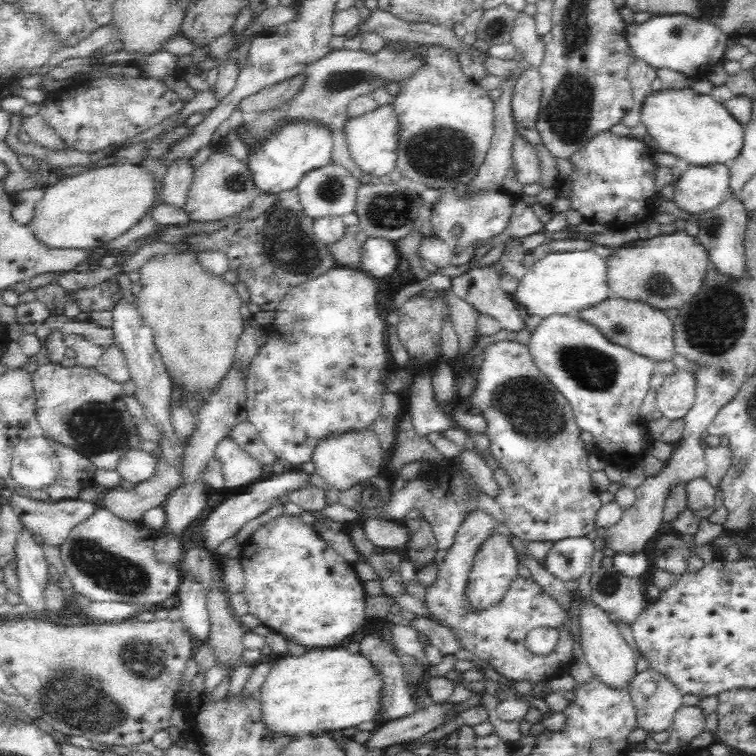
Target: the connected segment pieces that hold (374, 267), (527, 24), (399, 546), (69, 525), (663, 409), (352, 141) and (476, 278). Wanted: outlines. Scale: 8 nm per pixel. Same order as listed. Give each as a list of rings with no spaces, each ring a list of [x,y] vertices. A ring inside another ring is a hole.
[[[368,236],[362,244],[361,269],[374,278],[388,278],[400,262],[397,245],[386,238]]]
[[[522,11],[513,26],[511,44],[516,48],[517,58],[538,68],[545,56],[546,39],[538,35],[535,18]]]
[[[368,518],[362,524],[368,541],[380,550],[393,549],[403,551],[410,539],[411,532],[406,525],[400,526],[390,520]]]
[[[16,492],[10,498],[9,505],[14,511],[17,511],[18,517],[26,529],[32,534],[40,535],[45,542],[52,546],[60,546],[70,536],[70,532],[97,509],[97,502],[93,501],[86,502],[76,498],[50,502],[22,496]]]
[[[682,370],[666,377],[656,394],[656,408],[664,418],[674,422],[683,419],[694,406],[696,396],[695,376]]]
[[[393,105],[377,106],[362,116],[346,118],[345,132],[352,160],[362,172],[374,180],[395,170],[398,148],[399,118]]]
[[[476,267],[448,279],[454,295],[469,302],[480,315],[494,317],[504,330],[516,332],[525,328],[518,303],[500,287],[500,276],[492,267]]]

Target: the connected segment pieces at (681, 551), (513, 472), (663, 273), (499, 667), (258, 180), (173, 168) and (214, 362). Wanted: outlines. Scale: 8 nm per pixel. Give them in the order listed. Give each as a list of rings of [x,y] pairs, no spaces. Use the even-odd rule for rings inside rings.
[[[671,533],[658,538],[654,548],[653,568],[666,570],[666,572],[675,575],[686,572],[686,566],[688,566],[692,551],[680,537],[679,534]]]
[[[502,340],[484,350],[483,362],[476,374],[476,387],[470,396],[472,407],[479,409],[488,422],[490,453],[512,479],[509,487],[495,498],[504,512],[507,528],[520,540],[556,542],[564,538],[588,535],[602,502],[590,481],[589,452],[580,438],[580,430],[566,398],[540,372],[529,353],[529,346]]]
[[[682,229],[618,247],[606,264],[611,296],[643,302],[664,311],[680,310],[699,293],[710,260],[708,251],[698,242],[698,238],[689,236]]]
[[[479,508],[462,522],[454,544],[439,565],[436,579],[426,588],[425,602],[432,618],[446,622],[463,648],[474,652],[478,660],[490,662],[496,672],[509,681],[527,680],[532,684],[542,684],[567,672],[573,659],[574,641],[567,626],[568,612],[564,607],[546,594],[533,577],[525,580],[521,576],[507,590],[501,603],[477,613],[466,607],[464,592],[476,553],[486,539],[498,534],[498,525],[495,518]],[[540,627],[558,631],[557,646],[550,654],[534,654],[525,645],[528,632]]]
[[[305,118],[282,120],[276,130],[266,134],[258,146],[247,146],[247,165],[258,190],[268,194],[284,194],[296,190],[302,176],[332,161],[332,130],[325,124]]]
[[[182,156],[168,165],[160,192],[162,202],[167,205],[183,208],[196,168],[190,164],[191,158],[192,156]]]
[[[196,251],[167,252],[152,256],[138,268],[141,289],[136,305],[143,321],[153,330],[156,348],[174,384],[182,387],[186,395],[200,395],[203,401],[224,378],[226,370],[235,362],[238,336],[245,321],[240,313],[240,295],[234,284],[224,280],[221,274],[210,274],[197,259]]]

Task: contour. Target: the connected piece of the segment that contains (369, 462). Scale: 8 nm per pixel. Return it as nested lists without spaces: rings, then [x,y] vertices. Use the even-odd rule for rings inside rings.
[[[373,426],[367,427],[363,430],[350,430],[343,434],[330,435],[323,438],[318,442],[318,445],[314,448],[314,453],[311,462],[314,463],[315,473],[321,476],[329,486],[337,490],[346,490],[362,480],[368,480],[372,476],[376,476],[383,468],[383,449],[381,448],[378,437],[374,433]]]

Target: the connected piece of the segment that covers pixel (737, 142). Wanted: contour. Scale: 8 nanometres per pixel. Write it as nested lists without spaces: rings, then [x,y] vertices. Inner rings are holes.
[[[688,87],[682,90],[662,90],[646,97],[645,103],[641,104],[639,108],[641,114],[641,122],[646,125],[647,132],[658,142],[660,151],[668,152],[673,154],[683,161],[685,166],[708,166],[713,164],[725,164],[728,165],[730,161],[733,161],[742,150],[743,142],[745,141],[744,125],[738,122],[737,118],[723,105],[723,103],[716,102],[709,94],[697,94],[693,89]]]

